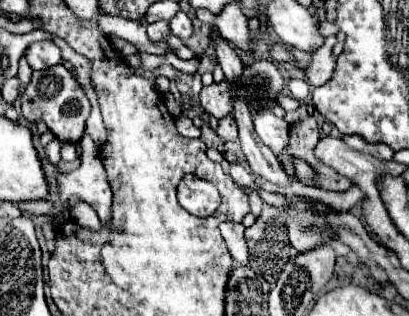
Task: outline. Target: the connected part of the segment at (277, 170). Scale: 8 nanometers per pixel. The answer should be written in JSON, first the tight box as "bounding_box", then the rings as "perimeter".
{"bounding_box":[233,101,291,185],"perimeter":[[[235,101],[233,105],[233,119],[237,123],[237,131],[239,131],[239,141],[243,147],[243,153],[247,157],[247,163],[251,167],[251,171],[263,179],[269,179],[271,183],[277,185],[289,185],[291,179],[283,173],[283,169],[279,167],[277,157],[273,155],[273,151],[269,151],[269,147],[265,147],[265,143],[261,143],[261,139],[257,137],[253,123],[251,123],[251,115],[249,115],[249,107],[245,105],[245,101]]]}

